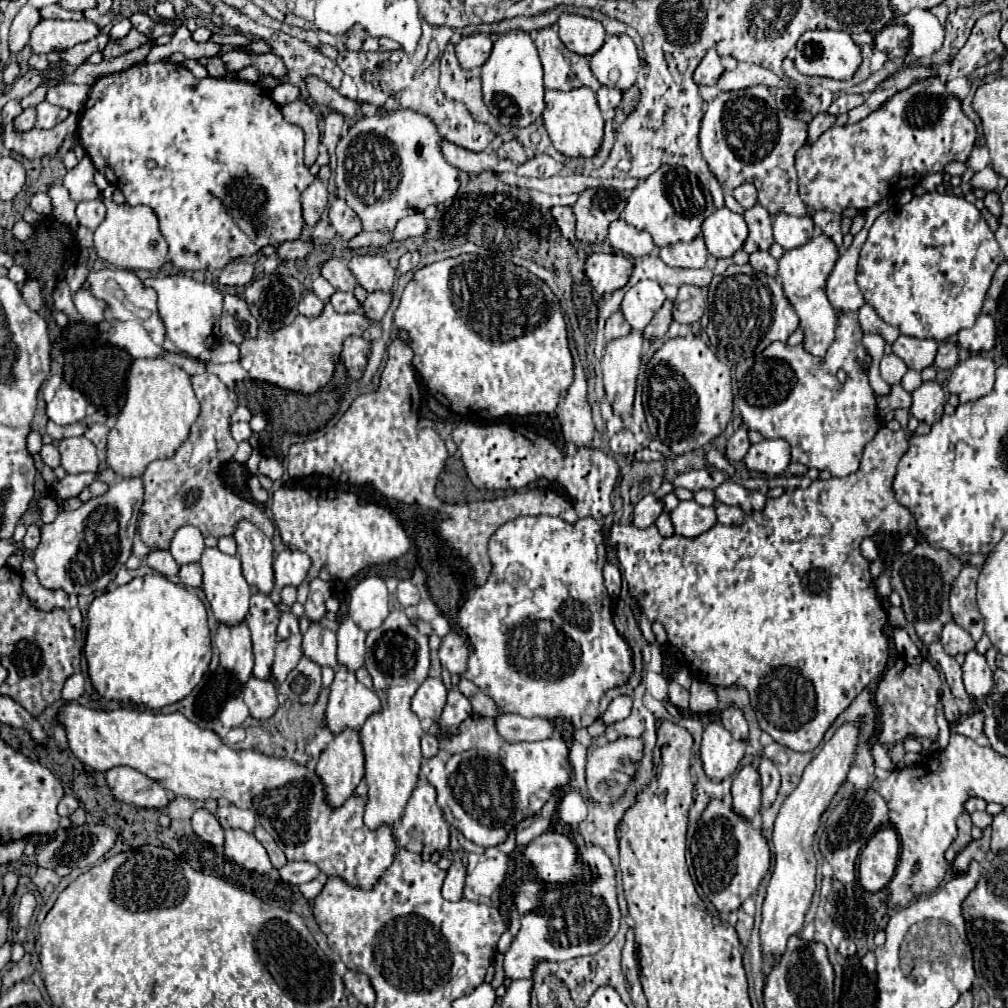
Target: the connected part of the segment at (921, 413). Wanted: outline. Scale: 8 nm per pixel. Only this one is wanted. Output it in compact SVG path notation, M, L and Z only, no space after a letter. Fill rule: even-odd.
M928 381L922 383L922 387L918 387L912 393L914 401L910 407L910 413L918 419L924 421L928 425L940 421L940 417L944 415L944 405L946 405L946 397L942 387L936 381Z

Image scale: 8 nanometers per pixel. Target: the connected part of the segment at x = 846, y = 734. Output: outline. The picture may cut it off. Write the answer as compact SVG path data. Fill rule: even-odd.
M844 723L830 741L824 743L820 753L810 761L808 769L802 775L800 785L788 795L774 823L774 865L776 871L770 877L768 893L762 907L762 925L760 939L762 951L772 953L770 965L776 965L780 953L786 949L790 935L798 933L804 923L804 915L810 907L814 893L814 875L816 875L816 857L814 857L814 837L820 827L820 817L828 809L834 793L844 783L844 777L854 759L854 749L858 743L860 723Z

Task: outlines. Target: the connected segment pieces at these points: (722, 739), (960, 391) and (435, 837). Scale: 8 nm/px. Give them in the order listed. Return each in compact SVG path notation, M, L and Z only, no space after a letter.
M710 723L704 729L700 743L700 759L708 779L720 783L730 777L744 757L744 749L746 743L734 741L722 723Z
M976 355L960 361L952 369L952 377L948 381L948 391L958 395L960 403L968 403L988 395L994 387L994 371L996 365L992 359Z
M420 783L416 791L412 793L406 813L398 827L394 827L394 835L400 849L412 851L412 853L436 853L444 851L448 847L448 823L444 821L444 815L436 803L436 789L430 783Z

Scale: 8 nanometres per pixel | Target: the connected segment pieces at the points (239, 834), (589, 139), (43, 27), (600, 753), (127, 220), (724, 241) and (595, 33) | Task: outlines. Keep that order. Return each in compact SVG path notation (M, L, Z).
M242 829L226 831L224 855L248 871L256 871L256 873L272 871L272 863L262 843L252 833L244 833Z
M574 89L572 93L546 91L546 109L544 109L544 127L552 139L552 145L570 159L590 159L598 153L604 139L604 119L602 111L596 105L596 95L590 89Z
M42 19L32 29L32 53L50 53L66 47L74 47L98 35L98 27L92 21L58 21Z
M620 737L614 743L606 743L598 749L594 749L588 757L586 763L586 785L588 785L588 795L592 801L600 803L600 805L608 805L610 797L620 797L628 783L632 781L634 773L636 773L636 763L642 757L642 745L636 739L626 739Z
M108 201L106 207L108 207L106 219L94 231L94 249L98 257L120 269L132 269L132 271L160 269L166 263L168 245L158 229L158 219L154 211L148 205L132 207L128 203L118 205L114 201Z
M722 207L704 219L702 235L710 255L716 259L728 259L742 249L748 237L748 227L742 215L732 213L728 207Z
M564 13L558 19L562 43L582 57L592 57L604 45L604 27L600 21Z

